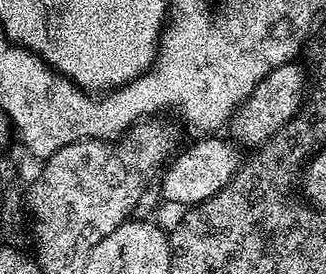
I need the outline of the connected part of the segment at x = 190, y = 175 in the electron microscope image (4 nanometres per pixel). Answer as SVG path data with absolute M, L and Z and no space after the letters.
M221 135L202 136L200 138L202 141L195 142L181 154L178 152L168 162L167 168L160 174L159 182L161 181L162 195L171 204L192 207L203 203L211 199L211 195L215 195L220 189L227 187L229 180L237 174L237 170L243 164L242 150L232 140L222 137Z

